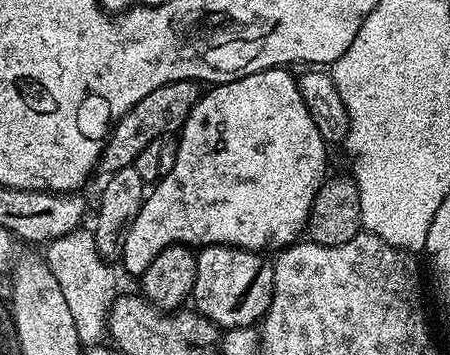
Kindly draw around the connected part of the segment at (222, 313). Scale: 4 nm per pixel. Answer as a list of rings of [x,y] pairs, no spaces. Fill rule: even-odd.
[[[206,245],[197,253],[195,283],[191,305],[196,312],[213,322],[218,330],[248,329],[264,318],[273,298],[273,261],[264,252],[239,249],[236,245]]]

